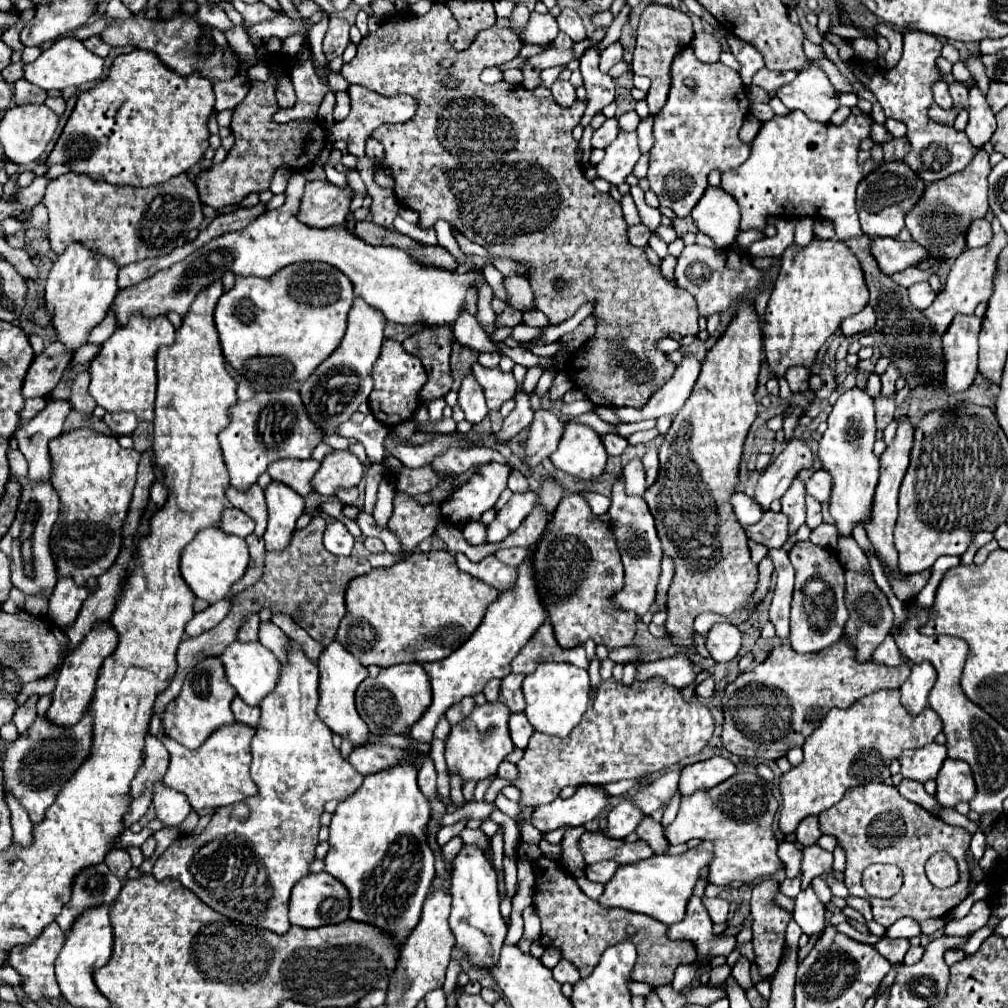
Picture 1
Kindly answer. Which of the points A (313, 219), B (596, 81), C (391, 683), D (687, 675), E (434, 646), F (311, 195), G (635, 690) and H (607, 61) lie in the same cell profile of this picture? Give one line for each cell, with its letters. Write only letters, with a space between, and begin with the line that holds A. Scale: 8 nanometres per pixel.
A F
B
C
D
E
G
H

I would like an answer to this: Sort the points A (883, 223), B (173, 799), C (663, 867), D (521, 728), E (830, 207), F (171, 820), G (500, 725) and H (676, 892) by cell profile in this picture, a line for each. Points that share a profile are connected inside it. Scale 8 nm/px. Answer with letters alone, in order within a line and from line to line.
A
B F
C H
D
E
G

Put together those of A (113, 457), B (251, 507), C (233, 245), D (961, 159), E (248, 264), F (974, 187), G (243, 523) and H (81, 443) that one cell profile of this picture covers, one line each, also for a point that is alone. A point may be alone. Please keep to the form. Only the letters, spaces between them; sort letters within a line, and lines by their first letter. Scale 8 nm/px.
A H
B
C E
D
F
G

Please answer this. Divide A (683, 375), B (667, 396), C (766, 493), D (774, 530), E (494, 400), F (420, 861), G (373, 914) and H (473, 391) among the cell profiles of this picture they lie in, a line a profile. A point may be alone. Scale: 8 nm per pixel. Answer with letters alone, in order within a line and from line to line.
A B
C
D
E
F G
H

